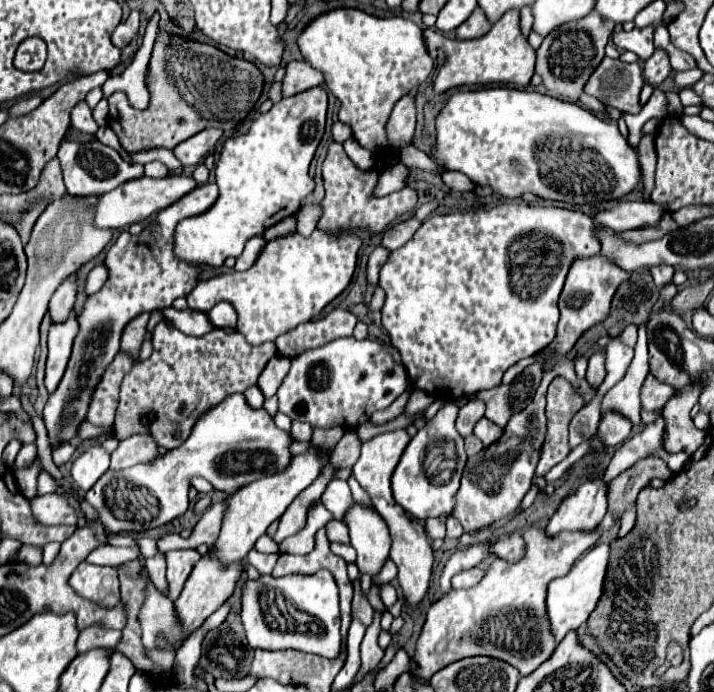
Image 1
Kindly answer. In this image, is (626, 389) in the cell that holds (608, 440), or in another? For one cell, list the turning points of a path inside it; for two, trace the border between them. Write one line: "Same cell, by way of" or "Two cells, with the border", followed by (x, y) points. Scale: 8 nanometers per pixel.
Two cells, with the border (602, 413), (609, 410), (620, 412), (633, 423), (635, 428)

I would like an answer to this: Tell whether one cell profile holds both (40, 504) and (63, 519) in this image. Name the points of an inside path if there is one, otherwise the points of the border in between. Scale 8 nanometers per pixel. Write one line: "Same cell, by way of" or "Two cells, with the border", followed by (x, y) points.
Same cell, by way of (57, 518)

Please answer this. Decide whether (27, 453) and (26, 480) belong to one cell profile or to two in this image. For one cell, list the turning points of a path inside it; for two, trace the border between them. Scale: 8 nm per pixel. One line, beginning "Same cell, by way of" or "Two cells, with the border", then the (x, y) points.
Two cells, with the border (13, 471), (25, 469), (38, 455)

